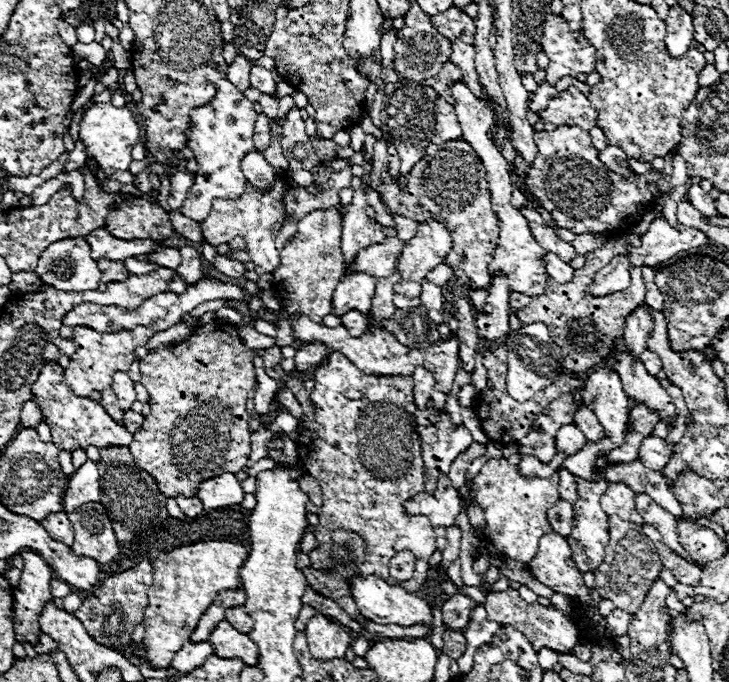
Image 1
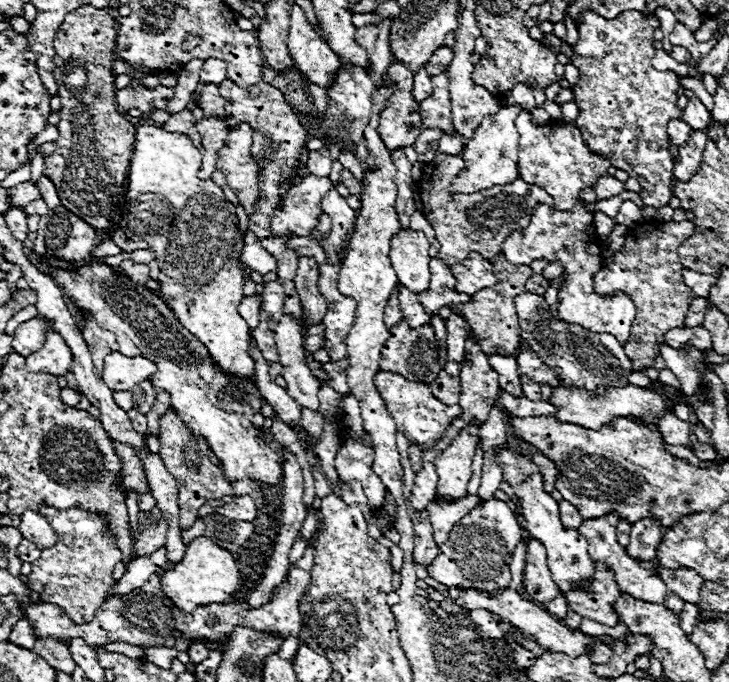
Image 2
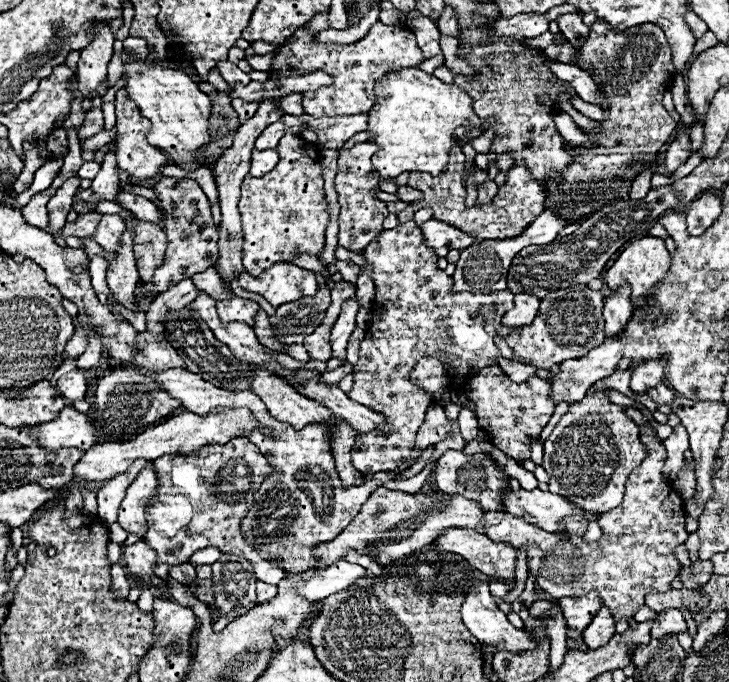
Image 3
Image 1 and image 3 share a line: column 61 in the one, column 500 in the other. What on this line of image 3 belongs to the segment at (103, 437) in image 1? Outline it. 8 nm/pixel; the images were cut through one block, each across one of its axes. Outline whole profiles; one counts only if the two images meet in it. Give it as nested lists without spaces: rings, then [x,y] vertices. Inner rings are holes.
[[[492,366],[486,374],[486,368],[484,372],[480,372],[480,376],[476,376],[476,380],[472,380],[472,384],[468,386],[468,398],[472,398],[476,402],[476,410],[478,410],[478,424],[480,428],[486,432],[488,436],[488,442],[492,442],[496,448],[500,448],[506,456],[522,462],[522,460],[528,460],[530,458],[530,448],[532,448],[532,442],[536,442],[540,438],[540,432],[542,428],[548,424],[550,416],[554,414],[554,400],[550,398],[550,392],[552,392],[552,380],[550,378],[538,378],[538,376],[532,376],[528,378],[526,382],[512,382],[502,370],[500,366]]]

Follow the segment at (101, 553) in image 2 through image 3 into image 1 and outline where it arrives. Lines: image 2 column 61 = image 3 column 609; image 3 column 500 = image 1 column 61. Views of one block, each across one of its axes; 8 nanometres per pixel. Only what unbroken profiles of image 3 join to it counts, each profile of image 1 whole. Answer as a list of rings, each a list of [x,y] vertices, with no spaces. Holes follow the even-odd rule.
[[[56,512],[56,514],[50,514],[42,526],[46,528],[46,532],[50,532],[50,536],[58,542],[64,542],[66,546],[72,546],[74,542],[74,536],[72,536],[72,524],[68,520],[68,516],[64,512]]]

